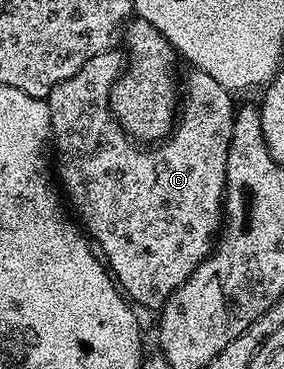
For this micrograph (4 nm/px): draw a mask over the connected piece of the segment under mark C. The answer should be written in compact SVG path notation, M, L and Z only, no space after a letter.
M121 51L101 52L96 54L96 58L88 58L88 62L84 62L84 66L80 66L80 70L76 70L76 74L72 74L72 78L64 78L64 82L57 84L45 101L50 111L52 148L53 151L58 151L56 176L60 181L61 191L64 193L69 207L76 213L77 219L80 221L81 227L88 233L89 239L100 249L101 255L104 257L105 263L108 265L109 271L112 273L119 289L139 309L154 308L154 310L158 310L166 303L169 296L194 273L196 266L200 266L200 262L204 262L216 247L216 237L219 235L220 225L224 219L226 163L230 153L230 139L232 138L236 103L234 104L233 98L230 97L233 96L231 89L220 86L220 82L216 82L216 78L197 70L187 71L186 80L184 76L180 84L180 111L176 117L174 131L151 150L149 147L139 146L135 141L131 140L126 135L126 131L118 124L118 119L110 113L110 91L123 71L124 56Z

